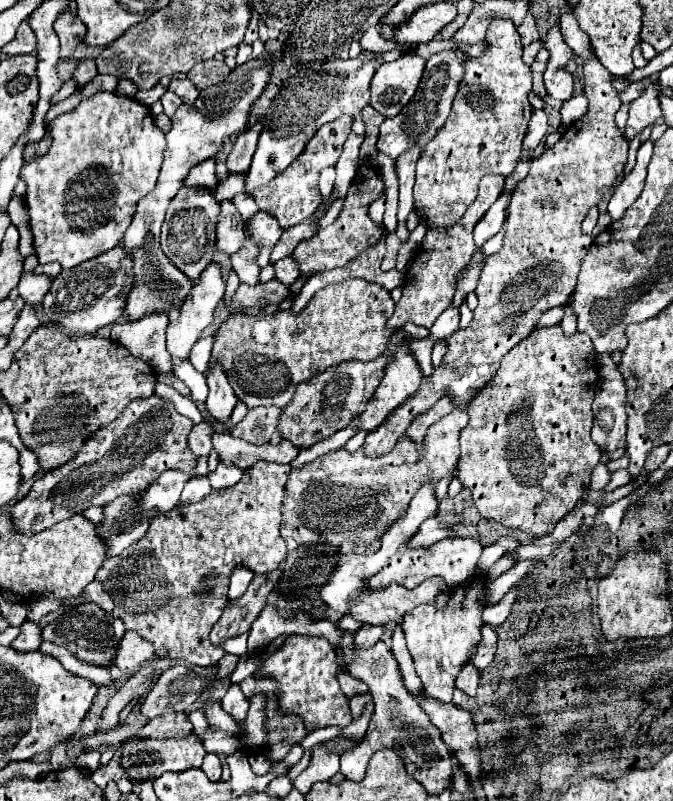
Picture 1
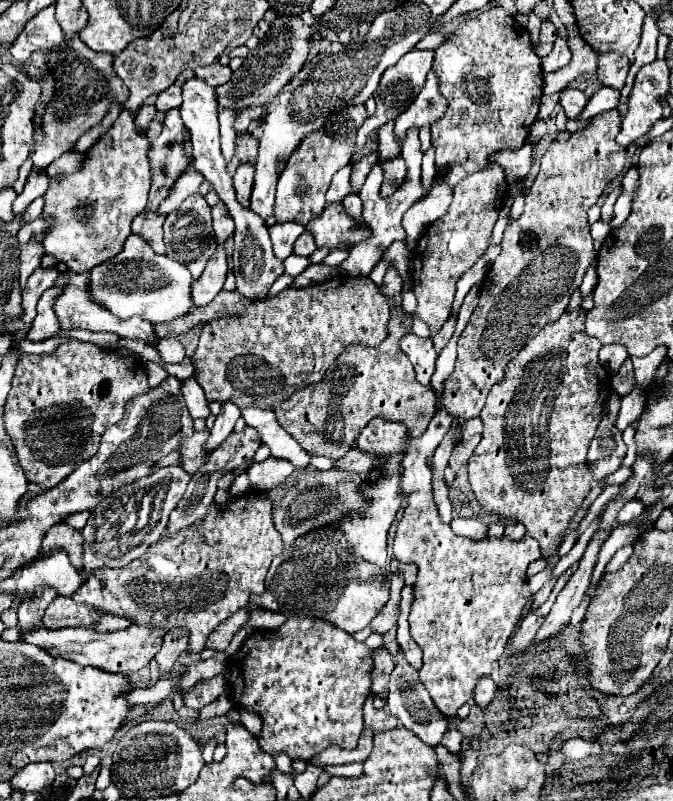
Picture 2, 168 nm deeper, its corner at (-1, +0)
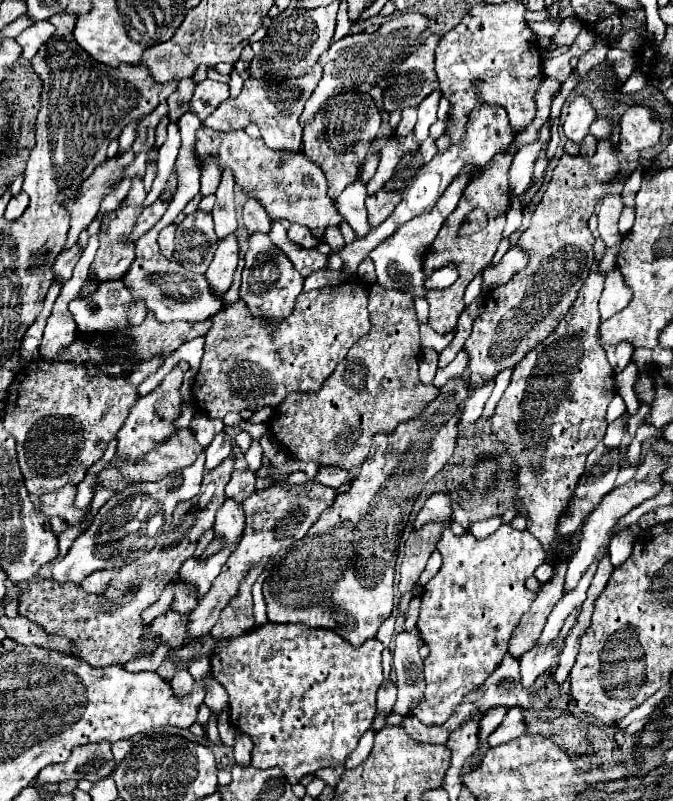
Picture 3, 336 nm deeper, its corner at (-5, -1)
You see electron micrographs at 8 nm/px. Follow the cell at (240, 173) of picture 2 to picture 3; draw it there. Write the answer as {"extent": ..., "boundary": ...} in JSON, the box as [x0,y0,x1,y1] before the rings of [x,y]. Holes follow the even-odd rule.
{"extent":[243,199,271,233],"boundary":[[[247,199],[243,207],[243,223],[249,233],[269,233],[271,231],[271,217],[255,199]]]}

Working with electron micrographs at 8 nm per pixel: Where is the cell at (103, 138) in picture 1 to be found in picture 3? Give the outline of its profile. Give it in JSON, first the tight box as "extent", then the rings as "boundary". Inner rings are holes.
{"extent":[91,179,145,281],"boundary":[[[133,179],[133,187],[125,199],[125,207],[109,213],[103,219],[103,225],[99,229],[99,237],[101,237],[101,247],[97,251],[97,257],[91,265],[91,271],[95,269],[99,281],[115,281],[115,279],[123,279],[123,273],[127,273],[127,269],[131,267],[131,261],[135,259],[135,245],[125,245],[125,237],[131,233],[131,229],[135,227],[135,221],[141,213],[141,203],[145,199],[145,189],[143,189],[143,181],[141,179]]]}

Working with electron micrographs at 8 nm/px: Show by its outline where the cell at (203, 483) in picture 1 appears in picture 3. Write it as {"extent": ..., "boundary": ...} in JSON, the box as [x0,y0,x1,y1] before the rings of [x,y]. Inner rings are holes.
{"extent":[227,441,255,503],"boundary":[[[233,441],[231,455],[235,457],[235,469],[233,469],[231,481],[227,485],[227,497],[237,503],[243,503],[251,493],[255,493],[255,473],[249,469],[249,465],[243,457],[243,451],[239,449],[239,445],[235,441]]]}

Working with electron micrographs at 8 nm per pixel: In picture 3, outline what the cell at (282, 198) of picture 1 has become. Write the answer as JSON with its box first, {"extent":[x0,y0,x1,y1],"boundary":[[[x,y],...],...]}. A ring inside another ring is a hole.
{"extent":[303,91,381,199],"boundary":[[[347,91],[347,93],[337,93],[333,97],[329,97],[329,101],[323,103],[323,107],[315,113],[315,117],[305,123],[303,128],[303,153],[315,161],[317,165],[321,165],[323,173],[327,175],[327,183],[329,183],[329,195],[331,199],[335,199],[347,185],[351,185],[353,181],[357,181],[359,177],[359,167],[361,163],[365,161],[365,155],[371,147],[371,143],[375,141],[375,135],[379,131],[379,125],[381,125],[381,111],[379,107],[375,105],[373,97],[369,93],[355,93],[355,91]],[[355,133],[371,133],[371,143],[369,141],[355,141]]]}

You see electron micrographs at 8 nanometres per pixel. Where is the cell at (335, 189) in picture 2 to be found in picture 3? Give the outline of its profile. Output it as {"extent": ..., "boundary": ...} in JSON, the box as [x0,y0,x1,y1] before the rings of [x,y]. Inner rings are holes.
{"extent":[337,179,369,239],"boundary":[[[357,179],[355,183],[351,183],[337,199],[337,211],[343,215],[343,219],[353,227],[357,239],[365,237],[369,233],[369,223],[367,223],[367,209],[365,209],[365,199],[367,199],[367,191],[365,185]]]}

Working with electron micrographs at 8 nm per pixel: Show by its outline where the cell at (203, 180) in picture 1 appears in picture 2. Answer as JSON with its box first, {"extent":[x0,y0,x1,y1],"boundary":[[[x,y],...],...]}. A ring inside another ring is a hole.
{"extent":[159,168,203,214],"boundary":[[[187,168],[187,170],[177,178],[177,182],[173,184],[171,194],[159,204],[159,212],[161,212],[161,214],[169,214],[169,212],[177,210],[187,196],[197,194],[201,182],[203,182],[203,176],[199,176],[199,172],[195,172],[195,168]]]}

